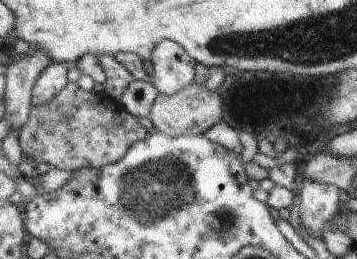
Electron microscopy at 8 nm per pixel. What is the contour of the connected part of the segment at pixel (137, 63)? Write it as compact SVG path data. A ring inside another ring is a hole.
M164 40L151 51L149 60L144 59L137 53L119 53L114 57L121 63L135 79L149 82L156 90L164 95L174 95L183 88L196 82L196 66L198 62L189 56L189 53L181 44L172 40Z

